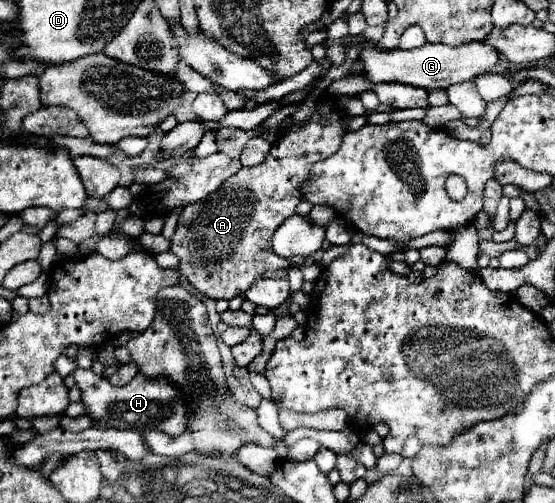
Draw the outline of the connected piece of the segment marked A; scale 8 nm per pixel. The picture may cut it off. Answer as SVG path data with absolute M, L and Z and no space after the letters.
M320 96L310 120L296 132L286 130L262 164L242 168L208 198L188 204L182 210L176 234L170 240L170 252L178 256L178 272L196 292L212 300L232 300L236 296L244 296L246 288L254 286L260 278L286 278L290 262L274 256L270 236L296 212L296 206L302 202L298 200L298 184L306 180L310 164L326 160L326 156L332 156L340 148L346 130L342 116L338 116L344 112L338 106L340 104L336 100Z

